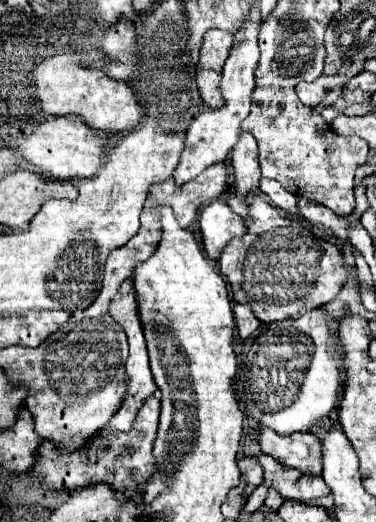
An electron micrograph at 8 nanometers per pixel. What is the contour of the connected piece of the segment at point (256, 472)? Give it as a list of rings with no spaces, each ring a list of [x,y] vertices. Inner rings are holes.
[[[244,457],[244,459],[238,459],[238,465],[240,465],[240,473],[242,473],[242,479],[246,481],[246,487],[244,487],[244,497],[248,497],[252,493],[252,487],[258,487],[262,483],[262,467],[256,463],[256,459],[252,457]]]

